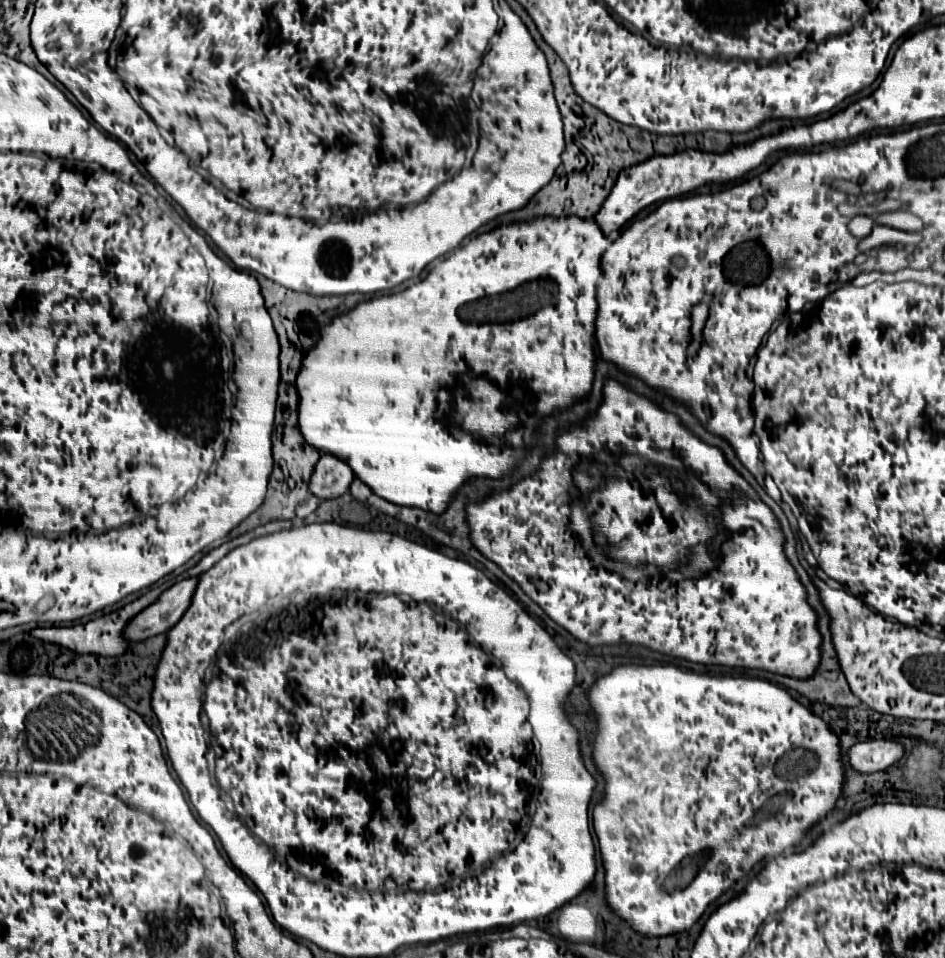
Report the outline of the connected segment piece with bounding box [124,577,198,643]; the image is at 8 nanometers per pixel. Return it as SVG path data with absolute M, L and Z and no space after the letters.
M198 577L182 579L176 585L172 585L168 591L160 595L156 603L152 603L148 609L138 613L128 623L124 637L130 643L136 643L136 641L144 641L152 635L172 629L180 621L180 617L186 613L186 609L190 607L196 585L198 585Z

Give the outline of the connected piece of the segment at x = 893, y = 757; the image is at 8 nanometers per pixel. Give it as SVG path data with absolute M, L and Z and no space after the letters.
M888 739L856 743L850 749L850 765L860 773L874 773L888 769L904 757L904 745Z

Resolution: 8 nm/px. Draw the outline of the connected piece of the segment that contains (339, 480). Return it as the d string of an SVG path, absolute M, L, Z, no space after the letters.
M322 455L310 477L308 491L322 501L336 499L350 489L352 479L352 469L344 461L330 455Z

